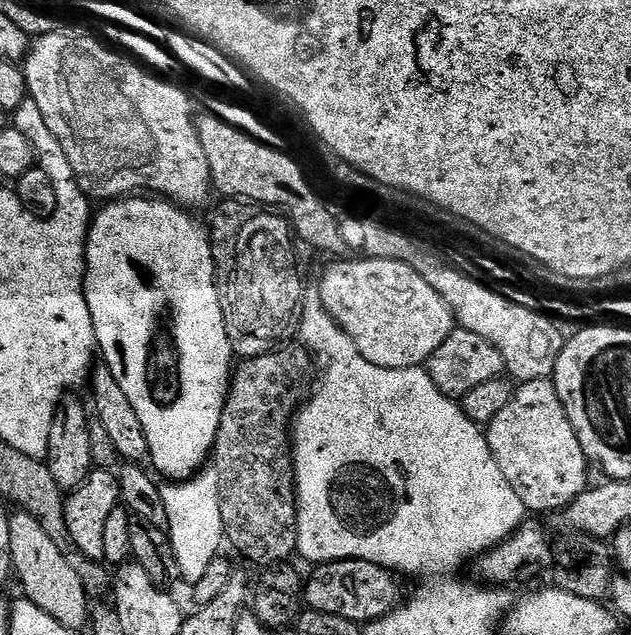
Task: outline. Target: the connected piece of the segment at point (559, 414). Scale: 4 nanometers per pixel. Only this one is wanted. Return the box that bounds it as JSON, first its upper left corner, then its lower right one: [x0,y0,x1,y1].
[487,380,590,514]

